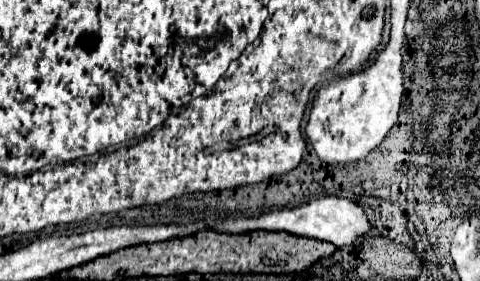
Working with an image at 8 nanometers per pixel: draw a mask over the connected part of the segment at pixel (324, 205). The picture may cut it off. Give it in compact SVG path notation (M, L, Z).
M325 196L325 198L317 198L309 204L303 204L293 210L291 208L275 210L275 212L261 214L257 218L239 218L239 220L229 218L225 222L217 222L215 230L219 230L219 232L249 232L249 230L289 232L295 236L325 240L325 242L331 242L339 248L343 248L343 246L355 246L371 230L371 222L357 202L351 202L351 200L339 198L339 196Z

